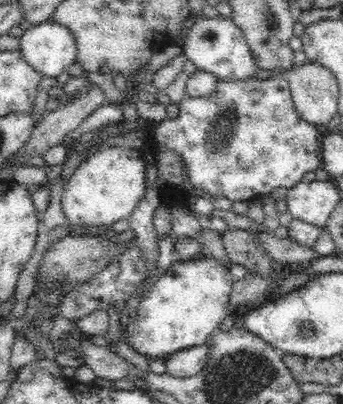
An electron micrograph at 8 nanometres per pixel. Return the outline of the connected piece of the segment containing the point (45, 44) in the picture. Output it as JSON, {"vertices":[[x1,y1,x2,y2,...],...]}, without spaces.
{"vertices":[[52,20,24,27,19,41,24,60,42,78,56,78,75,63,74,34]]}

